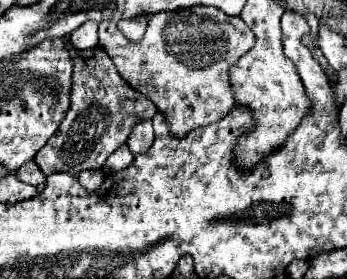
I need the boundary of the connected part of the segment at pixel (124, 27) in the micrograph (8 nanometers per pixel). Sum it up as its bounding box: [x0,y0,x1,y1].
[117,17,149,41]

